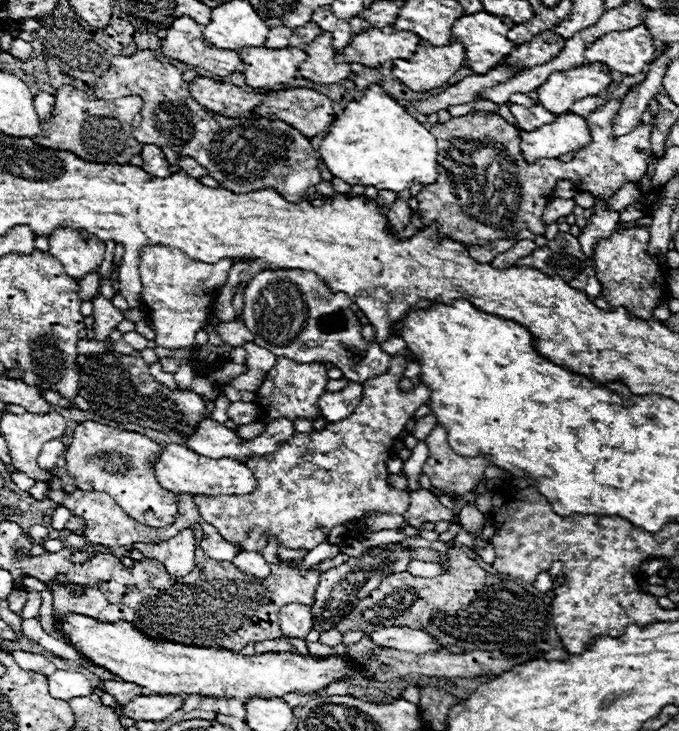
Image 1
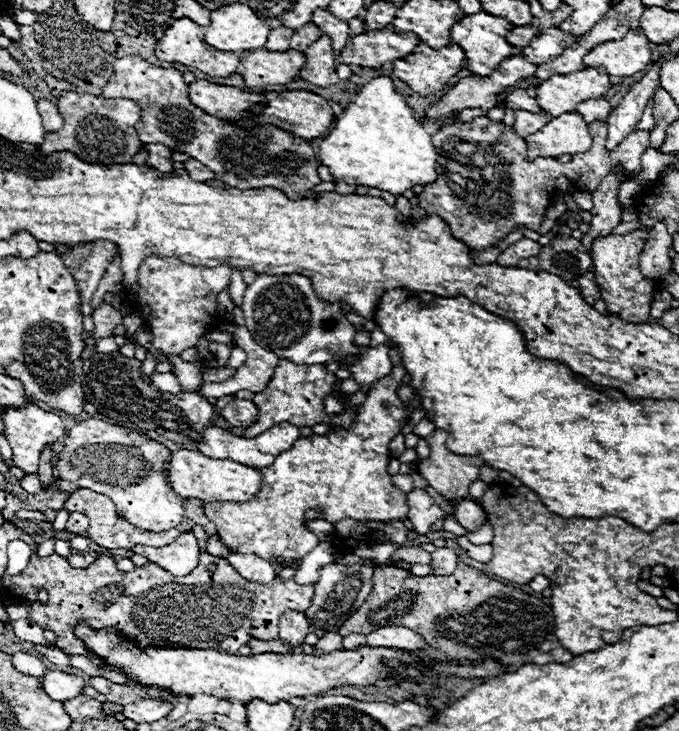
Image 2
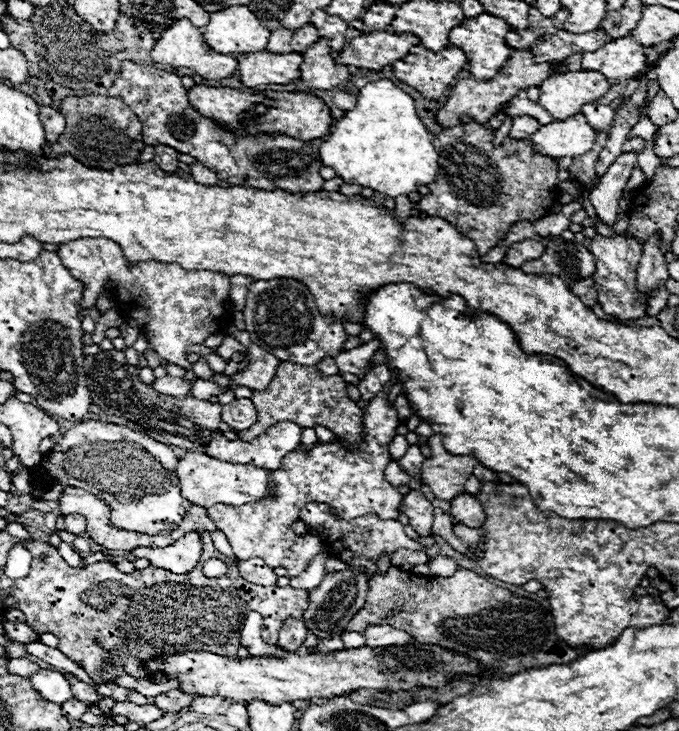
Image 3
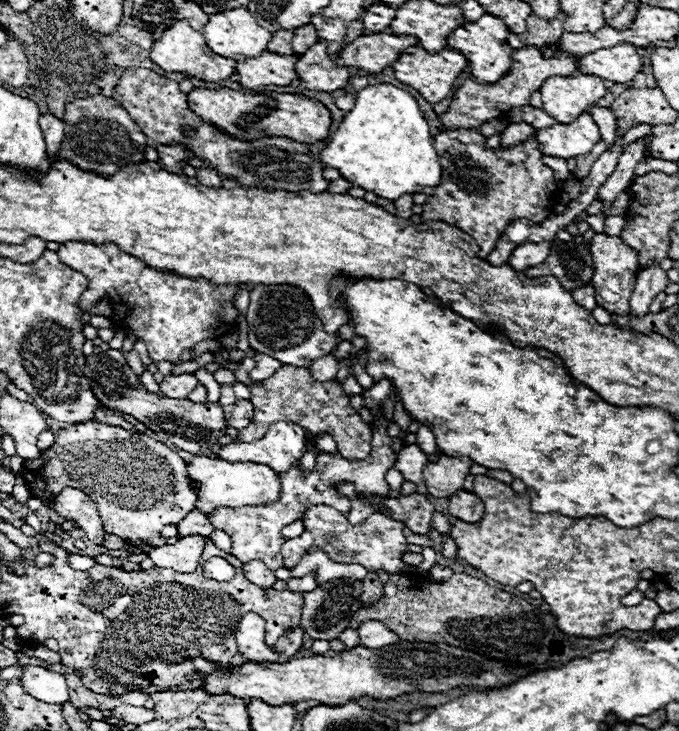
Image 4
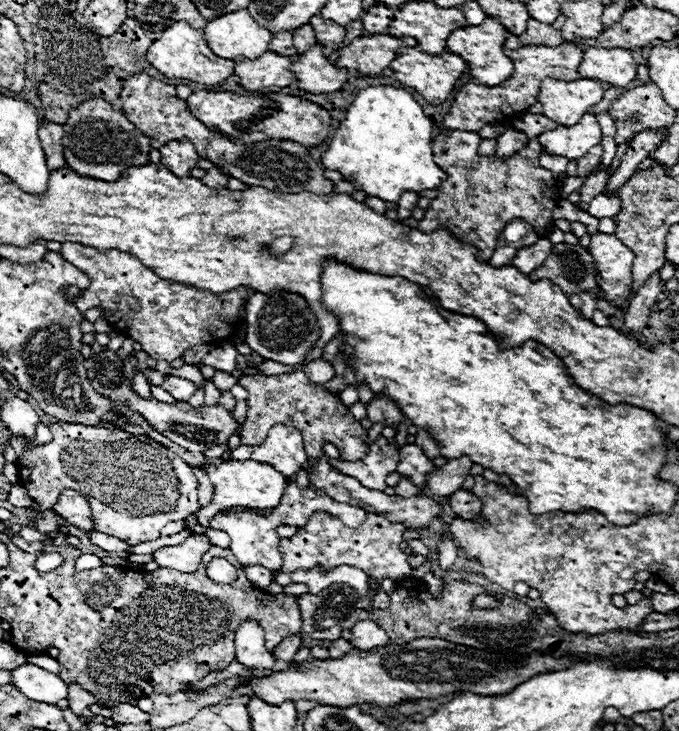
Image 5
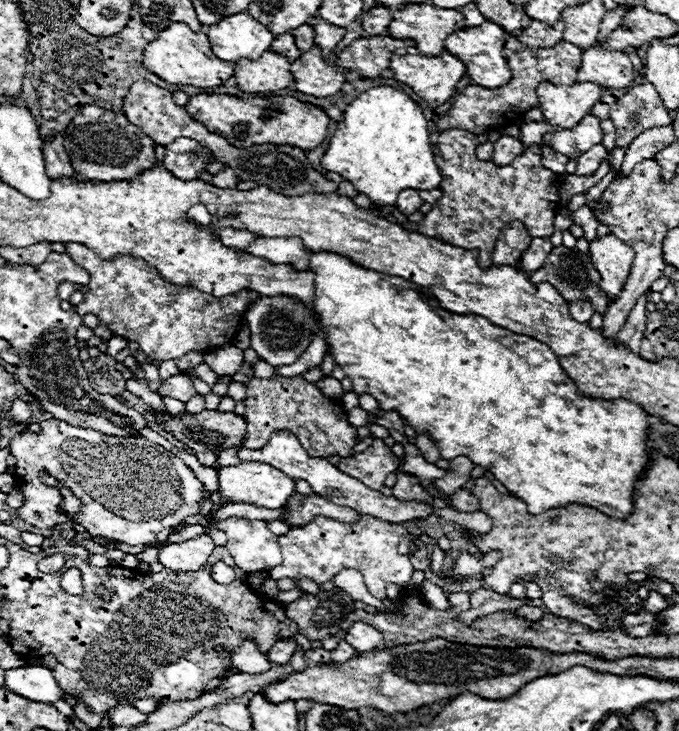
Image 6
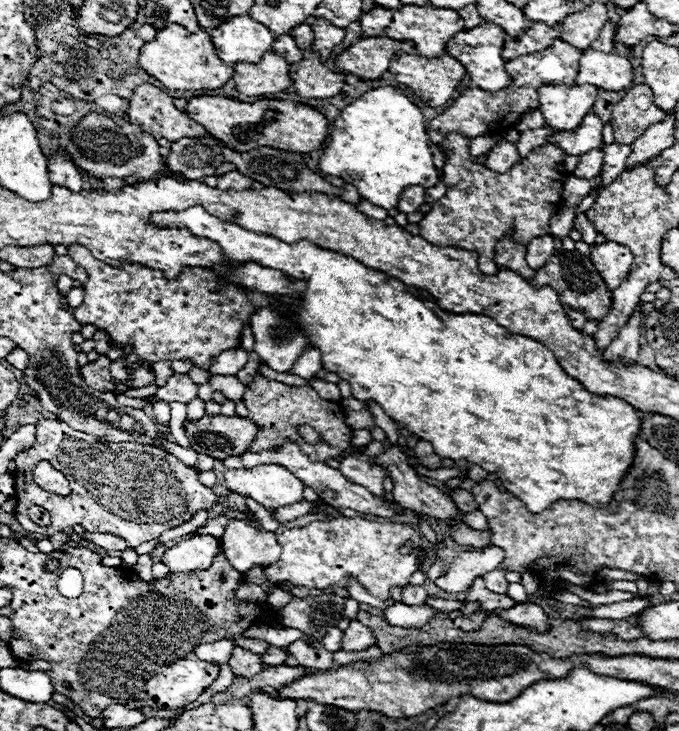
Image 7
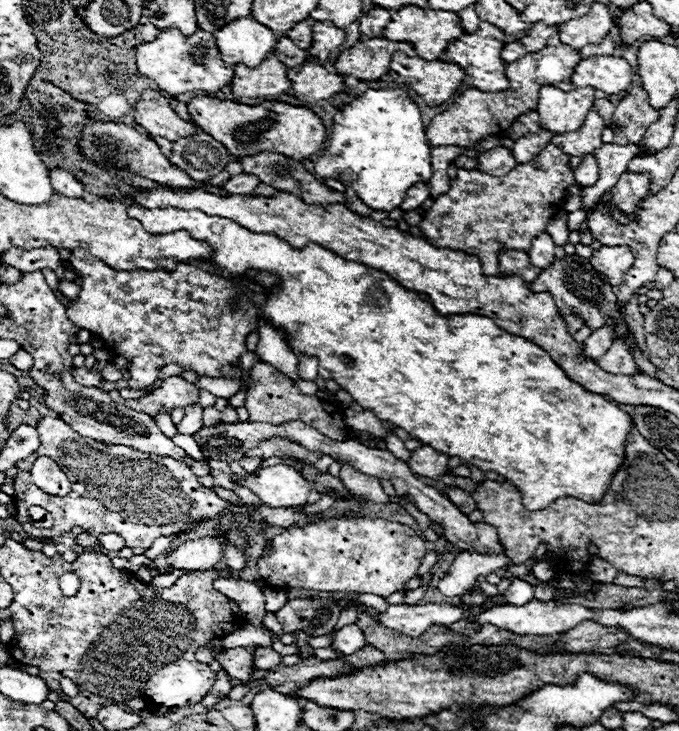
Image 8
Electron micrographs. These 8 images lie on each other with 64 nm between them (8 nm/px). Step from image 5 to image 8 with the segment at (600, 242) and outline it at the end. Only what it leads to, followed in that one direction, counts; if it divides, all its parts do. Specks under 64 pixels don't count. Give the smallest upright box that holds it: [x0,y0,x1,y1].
[590,246,632,286]

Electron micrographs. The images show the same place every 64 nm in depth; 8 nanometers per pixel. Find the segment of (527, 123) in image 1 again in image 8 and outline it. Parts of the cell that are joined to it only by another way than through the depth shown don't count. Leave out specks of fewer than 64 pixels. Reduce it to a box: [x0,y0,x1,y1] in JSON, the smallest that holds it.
[478,146,516,176]

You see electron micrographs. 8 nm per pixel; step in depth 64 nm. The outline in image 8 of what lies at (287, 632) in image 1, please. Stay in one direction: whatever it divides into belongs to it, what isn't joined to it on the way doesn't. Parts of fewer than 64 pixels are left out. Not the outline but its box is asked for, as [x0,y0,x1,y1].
[254,646,282,670]

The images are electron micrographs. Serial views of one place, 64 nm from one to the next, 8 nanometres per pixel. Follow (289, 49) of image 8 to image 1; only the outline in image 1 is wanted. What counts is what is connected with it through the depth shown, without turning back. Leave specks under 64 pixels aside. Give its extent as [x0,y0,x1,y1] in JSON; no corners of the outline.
[264,26,292,48]

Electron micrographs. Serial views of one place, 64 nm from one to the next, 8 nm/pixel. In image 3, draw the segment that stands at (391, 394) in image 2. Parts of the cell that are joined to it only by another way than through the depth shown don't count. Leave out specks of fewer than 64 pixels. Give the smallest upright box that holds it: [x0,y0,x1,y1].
[206,382,402,576]

